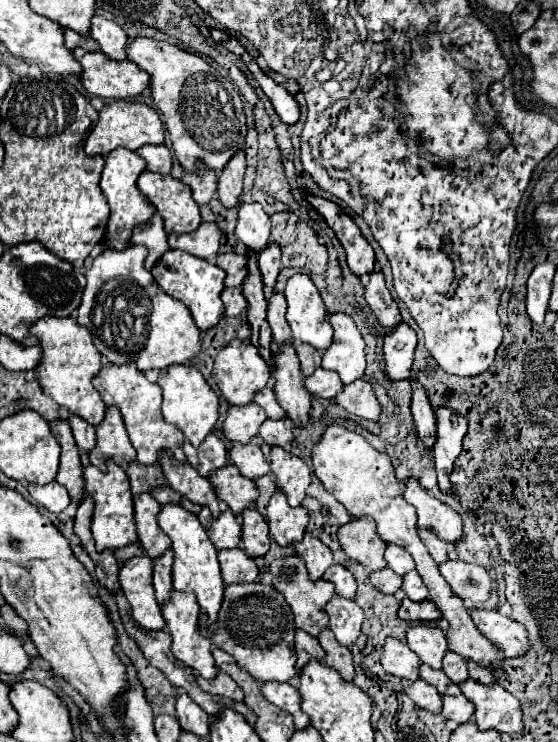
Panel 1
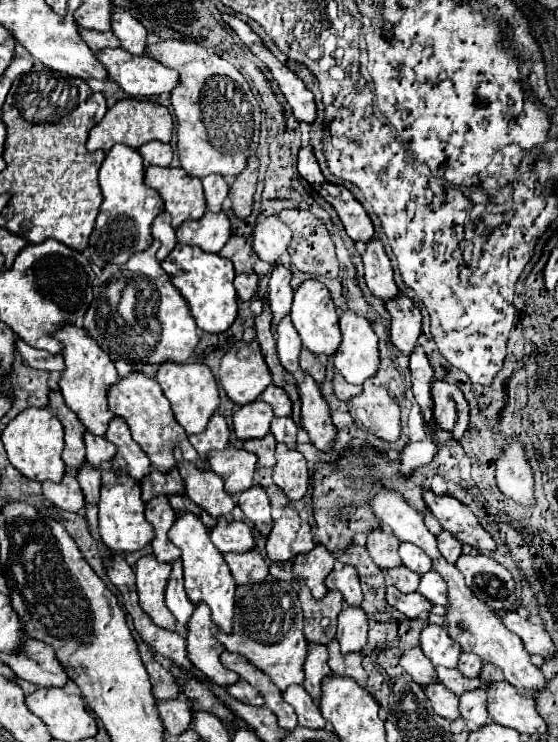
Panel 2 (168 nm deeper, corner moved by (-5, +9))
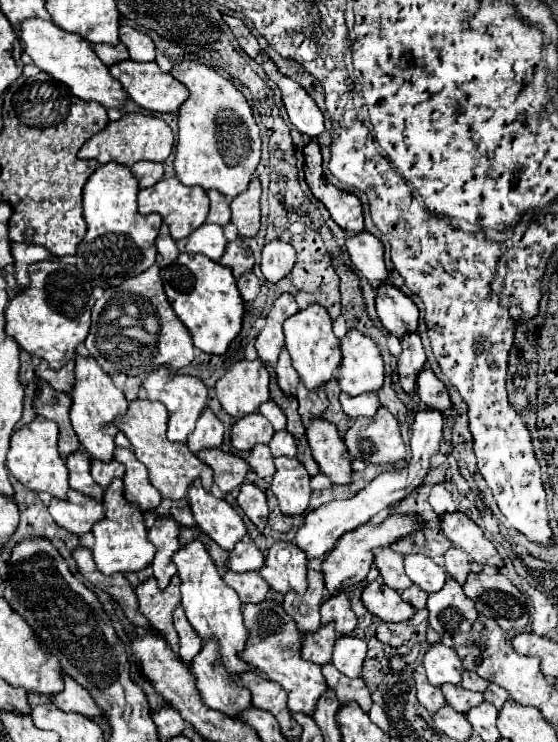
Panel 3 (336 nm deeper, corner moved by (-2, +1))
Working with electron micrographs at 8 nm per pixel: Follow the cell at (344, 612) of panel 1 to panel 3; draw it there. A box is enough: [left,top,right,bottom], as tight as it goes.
[332,635,366,677]

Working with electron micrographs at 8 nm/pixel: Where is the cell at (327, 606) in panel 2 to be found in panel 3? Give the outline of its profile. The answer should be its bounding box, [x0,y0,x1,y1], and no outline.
[300,623,338,665]

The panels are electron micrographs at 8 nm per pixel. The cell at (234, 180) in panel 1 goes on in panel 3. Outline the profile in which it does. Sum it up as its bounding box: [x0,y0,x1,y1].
[232,177,260,237]

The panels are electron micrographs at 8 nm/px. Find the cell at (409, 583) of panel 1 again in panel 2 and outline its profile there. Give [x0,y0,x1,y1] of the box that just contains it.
[419,571,449,609]

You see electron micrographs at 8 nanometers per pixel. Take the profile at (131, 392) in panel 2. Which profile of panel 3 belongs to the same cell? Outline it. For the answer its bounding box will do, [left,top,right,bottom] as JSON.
[116,399,212,499]

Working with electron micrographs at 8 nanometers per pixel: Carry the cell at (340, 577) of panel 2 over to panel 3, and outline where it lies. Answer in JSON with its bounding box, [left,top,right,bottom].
[320,591,356,635]

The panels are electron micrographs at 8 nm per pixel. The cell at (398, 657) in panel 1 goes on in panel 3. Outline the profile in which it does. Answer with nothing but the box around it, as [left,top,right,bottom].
[414,671,446,713]

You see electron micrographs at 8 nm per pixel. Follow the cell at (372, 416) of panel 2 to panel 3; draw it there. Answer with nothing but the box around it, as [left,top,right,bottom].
[344,407,406,463]

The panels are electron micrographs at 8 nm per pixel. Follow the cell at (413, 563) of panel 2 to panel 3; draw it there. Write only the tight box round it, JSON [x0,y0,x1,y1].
[404,555,448,593]

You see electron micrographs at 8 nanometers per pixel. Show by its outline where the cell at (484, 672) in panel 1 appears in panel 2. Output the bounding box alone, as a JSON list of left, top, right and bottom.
[479,665,503,687]

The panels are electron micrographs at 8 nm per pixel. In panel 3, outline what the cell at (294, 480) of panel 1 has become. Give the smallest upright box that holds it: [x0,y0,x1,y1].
[272,457,310,515]

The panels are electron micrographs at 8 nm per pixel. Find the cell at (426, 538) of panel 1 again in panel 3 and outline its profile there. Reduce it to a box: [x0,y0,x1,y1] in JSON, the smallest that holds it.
[442,547,470,585]

